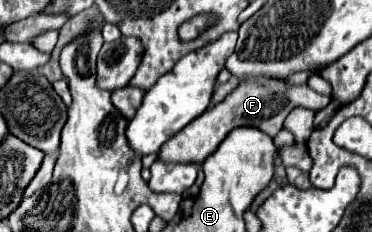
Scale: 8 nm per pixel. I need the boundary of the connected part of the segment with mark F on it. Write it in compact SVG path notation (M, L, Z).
M241 78L239 86L217 106L205 110L205 114L197 116L189 126L185 126L185 130L181 130L181 134L175 134L169 142L165 142L165 146L161 146L159 150L159 160L163 162L195 162L201 164L209 154L213 154L217 150L217 146L227 138L227 134L233 128L239 126L251 126L257 128L265 134L269 134L271 138L275 138L279 134L279 130L283 128L283 122L287 118L287 114L293 108L325 108L329 104L329 96L317 94L315 90L311 90L307 84L287 84L287 80L279 80L279 78Z

